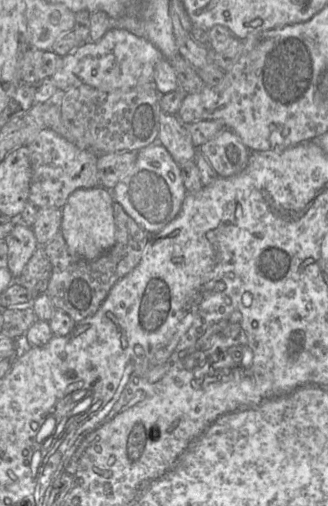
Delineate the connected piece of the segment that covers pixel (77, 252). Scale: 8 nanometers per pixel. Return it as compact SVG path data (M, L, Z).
M102 186L81 188L68 197L61 209L60 232L72 255L84 260L94 260L115 244L113 201L111 191Z

